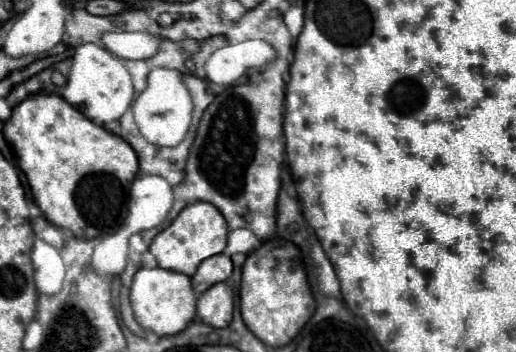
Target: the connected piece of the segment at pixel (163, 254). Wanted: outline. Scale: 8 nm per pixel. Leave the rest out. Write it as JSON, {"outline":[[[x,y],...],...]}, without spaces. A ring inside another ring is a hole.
{"outline":[[[198,201],[198,203],[186,205],[180,211],[180,215],[164,231],[160,231],[154,237],[154,241],[150,245],[150,253],[156,257],[156,261],[162,269],[176,269],[178,273],[192,277],[192,273],[196,273],[198,265],[204,259],[218,255],[226,249],[226,237],[228,237],[228,225],[226,225],[222,213],[210,203]]]}

